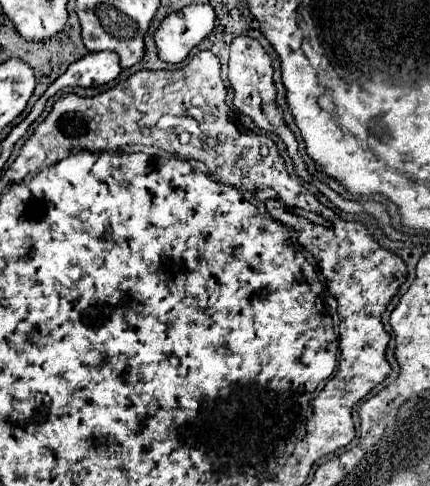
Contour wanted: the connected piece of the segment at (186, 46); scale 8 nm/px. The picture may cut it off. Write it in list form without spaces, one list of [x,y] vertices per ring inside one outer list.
[[[192,4],[168,14],[154,34],[158,56],[168,64],[182,62],[188,52],[210,36],[216,14],[210,4]]]

